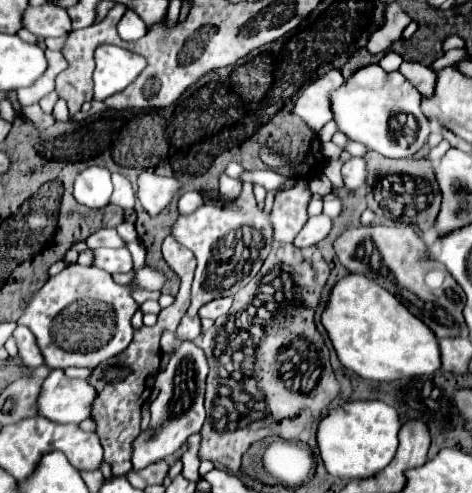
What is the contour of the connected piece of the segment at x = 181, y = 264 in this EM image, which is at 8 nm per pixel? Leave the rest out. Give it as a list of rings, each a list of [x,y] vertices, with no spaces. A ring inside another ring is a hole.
[[[170,236],[164,240],[162,254],[164,254],[164,260],[168,262],[168,266],[180,278],[180,290],[176,294],[174,304],[160,310],[158,322],[154,326],[142,326],[142,328],[134,330],[134,338],[132,338],[130,346],[124,352],[116,354],[114,358],[92,368],[92,374],[88,378],[88,382],[96,388],[96,400],[92,404],[90,418],[96,422],[96,434],[104,448],[104,460],[112,466],[114,476],[128,474],[132,470],[130,444],[132,444],[134,436],[138,436],[138,432],[140,432],[140,410],[142,410],[142,404],[150,396],[150,388],[152,388],[150,384],[160,370],[160,358],[162,358],[160,336],[164,330],[174,332],[178,326],[178,320],[186,314],[186,308],[190,306],[190,284],[192,284],[194,268],[196,268],[194,254],[188,248],[180,246],[176,240],[170,240]]]

